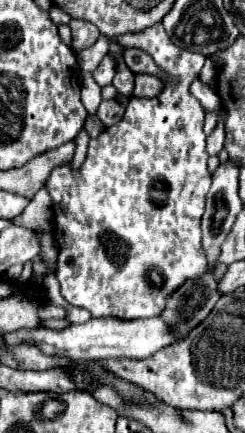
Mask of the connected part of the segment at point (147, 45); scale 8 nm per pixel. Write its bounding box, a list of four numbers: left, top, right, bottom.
[46,24,210,320]

